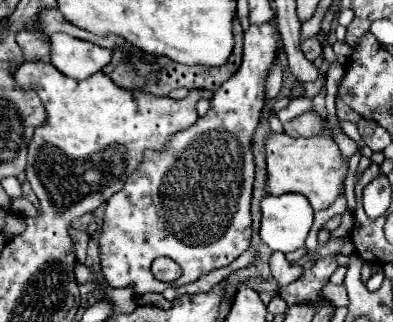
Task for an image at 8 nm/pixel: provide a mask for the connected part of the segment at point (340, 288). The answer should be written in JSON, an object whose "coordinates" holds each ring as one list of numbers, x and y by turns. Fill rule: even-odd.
{"coordinates":[[328,282,324,288,330,290,332,304,336,304,336,306,348,306,348,296,346,296,344,284,332,284,332,282]]}

